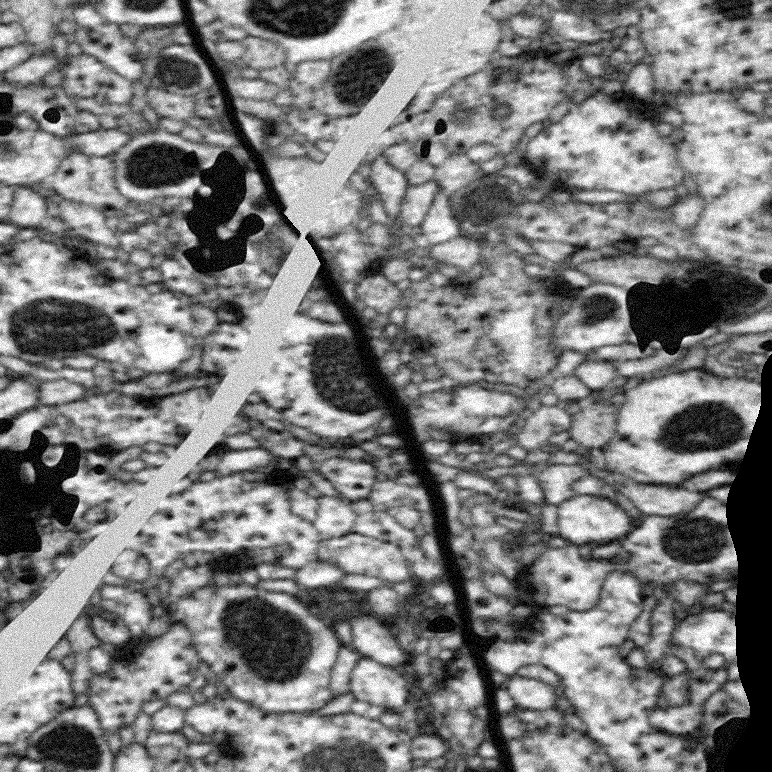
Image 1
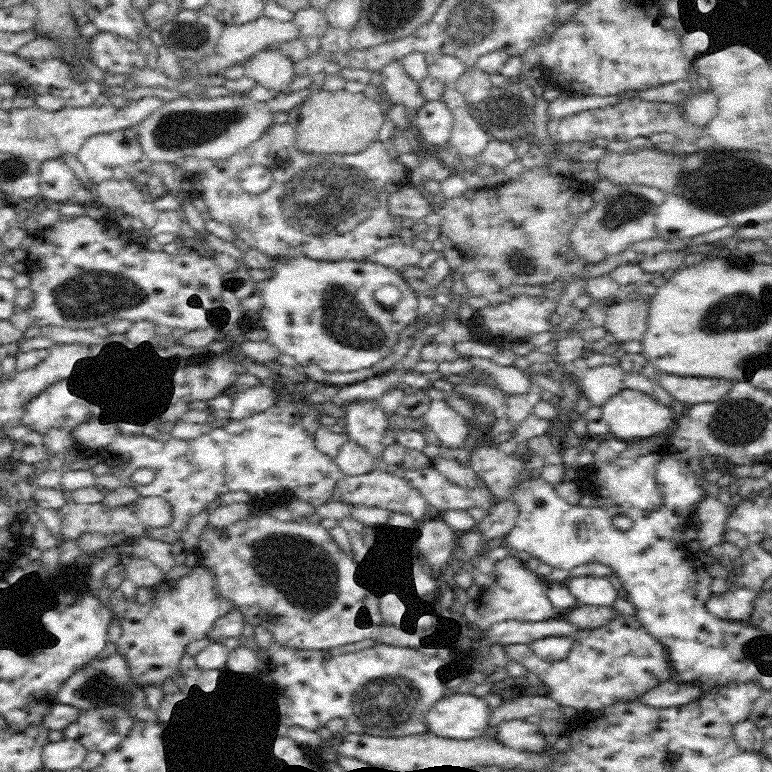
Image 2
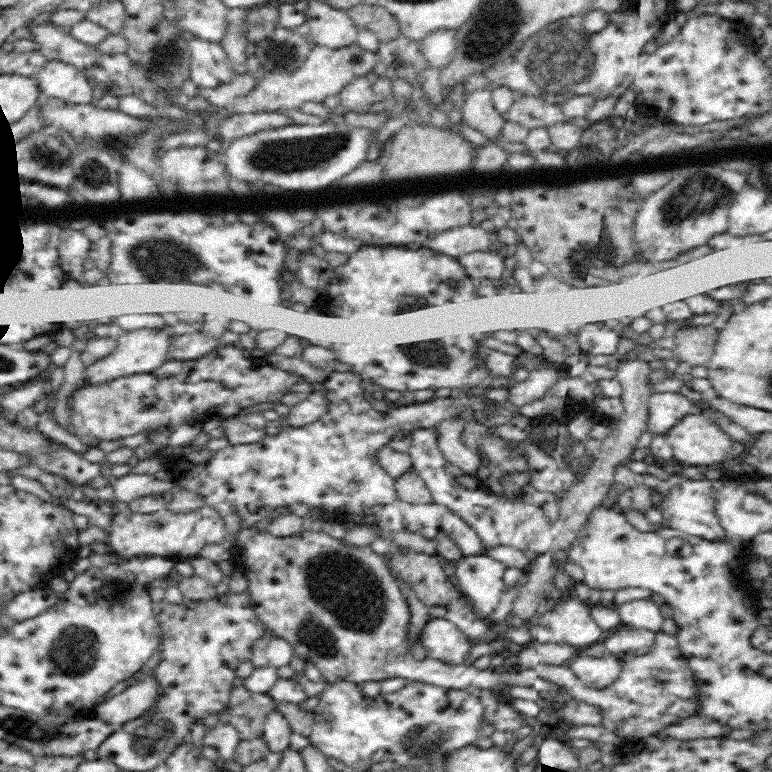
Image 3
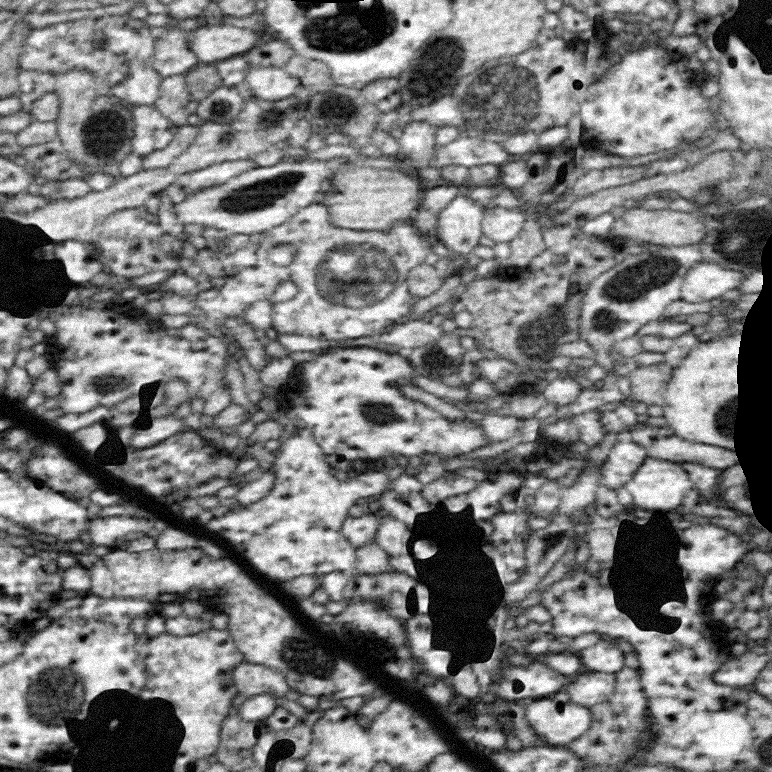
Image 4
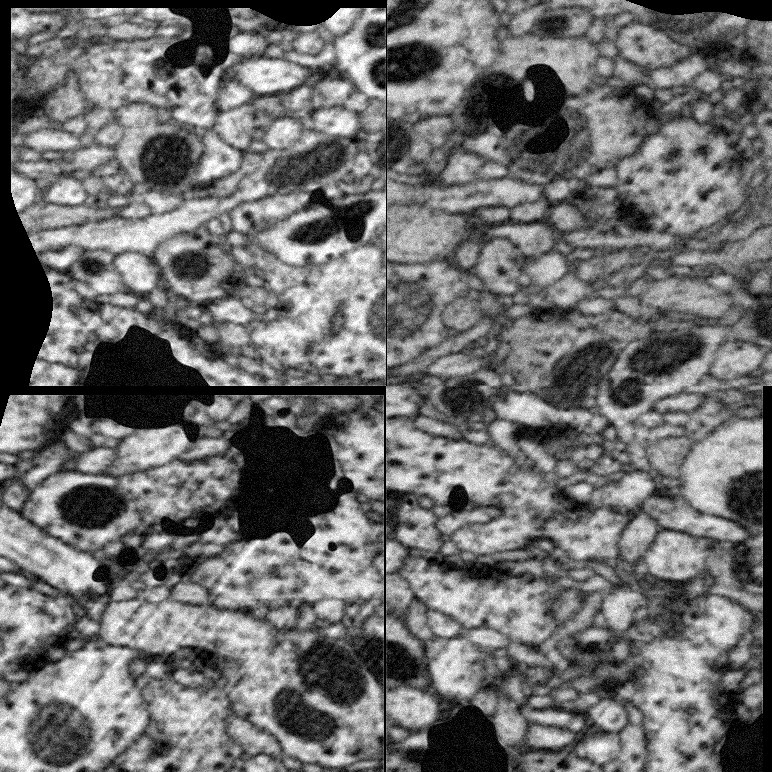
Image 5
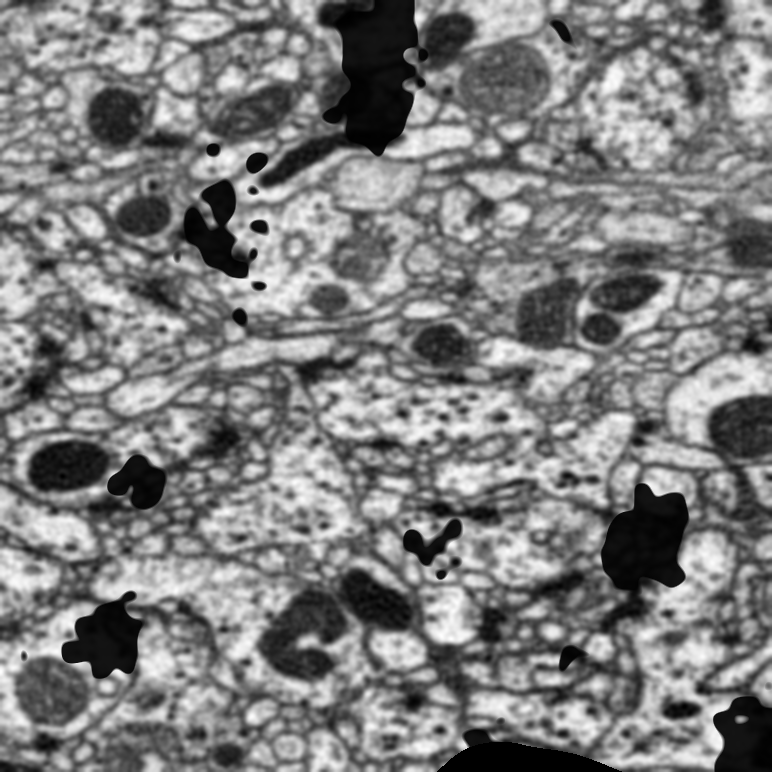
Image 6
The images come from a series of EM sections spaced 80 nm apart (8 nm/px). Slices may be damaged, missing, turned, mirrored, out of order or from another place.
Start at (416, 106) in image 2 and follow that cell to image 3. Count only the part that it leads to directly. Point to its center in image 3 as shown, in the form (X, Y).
(479, 111)

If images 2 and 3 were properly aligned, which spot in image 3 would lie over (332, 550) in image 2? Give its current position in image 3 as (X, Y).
(383, 578)

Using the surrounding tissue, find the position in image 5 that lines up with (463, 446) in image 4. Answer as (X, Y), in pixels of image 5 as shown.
(485, 482)

